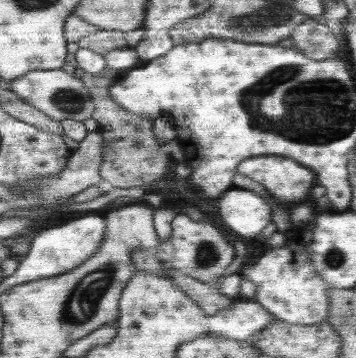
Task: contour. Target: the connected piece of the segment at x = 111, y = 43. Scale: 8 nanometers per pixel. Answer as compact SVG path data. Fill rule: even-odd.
M143 27L131 31L122 32L119 30L98 29L77 40L79 48L90 49L96 54L104 56L106 53L122 48L134 48L138 41L144 37Z

